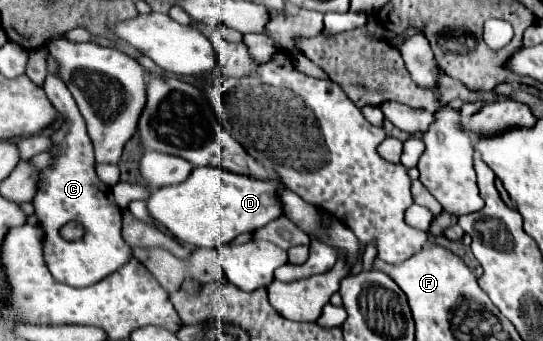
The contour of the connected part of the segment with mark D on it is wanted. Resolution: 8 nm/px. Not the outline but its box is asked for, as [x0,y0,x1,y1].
[146,166,284,248]

